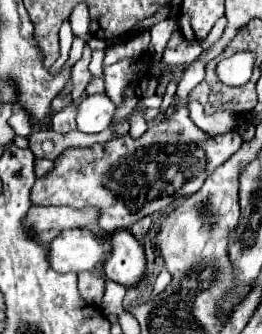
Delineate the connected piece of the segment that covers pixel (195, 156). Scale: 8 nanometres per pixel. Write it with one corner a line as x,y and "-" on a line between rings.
181,108
171,118
163,118
161,122
155,122
147,128
147,132
141,138
117,138
111,142
95,144
93,148
67,148
57,160
55,170
49,172
43,178
37,178
37,182
31,188
31,204
33,206
71,206
71,208
97,208
97,224
103,234
117,230
117,228
129,228
137,220
155,214
157,210
163,210
179,196
189,196
195,190
199,190
205,182
205,178
223,162
227,162
235,152
237,146
241,146
241,136
237,132
227,132
219,136
209,136
207,132
199,130
193,120
189,118
189,110

